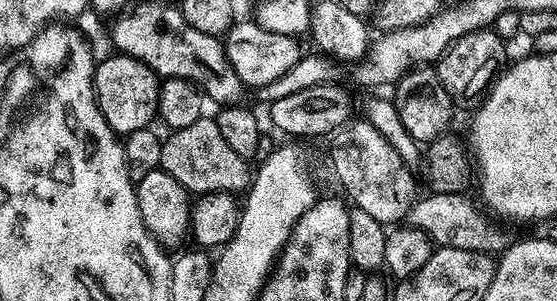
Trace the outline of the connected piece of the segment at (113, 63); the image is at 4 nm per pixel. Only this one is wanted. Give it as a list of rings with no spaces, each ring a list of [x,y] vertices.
[[[112,55],[106,61],[98,60],[93,71],[93,90],[97,96],[99,111],[103,111],[103,119],[118,135],[131,131],[148,129],[158,116],[157,104],[161,81],[151,67],[147,67],[139,59],[124,55]]]

